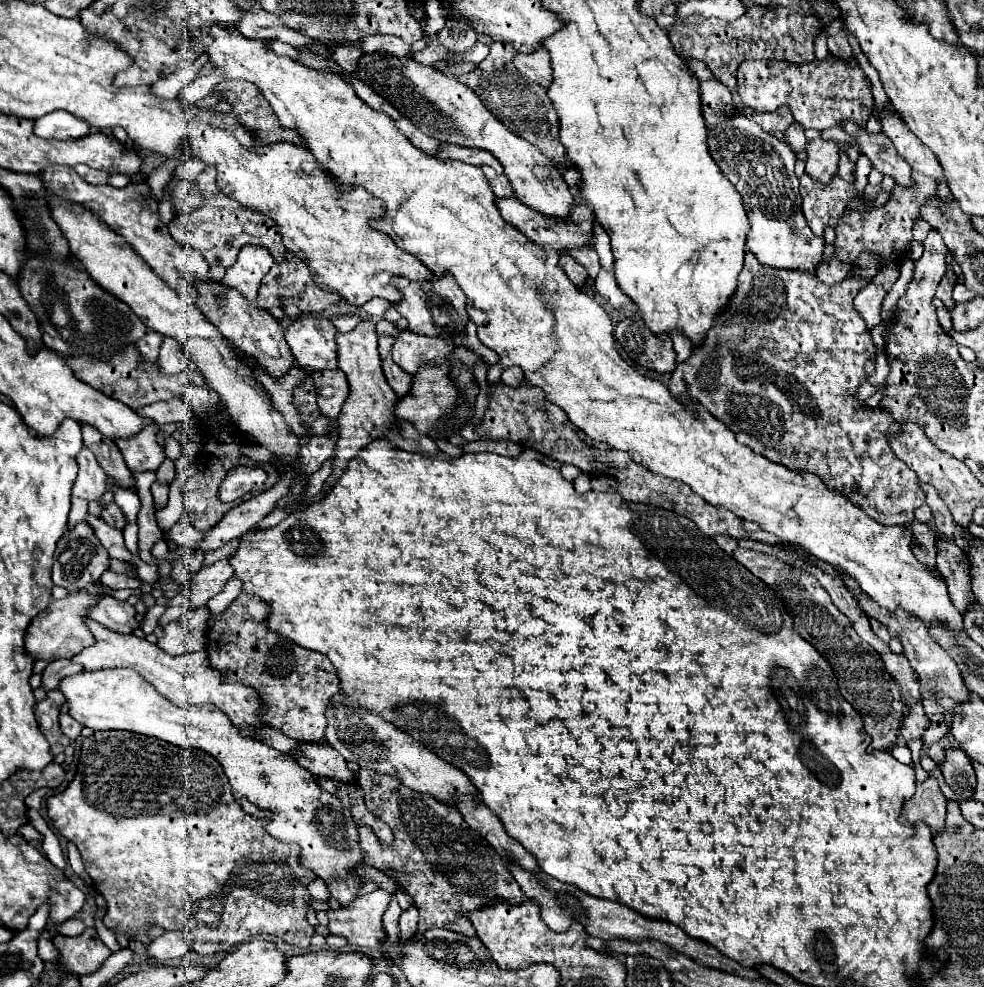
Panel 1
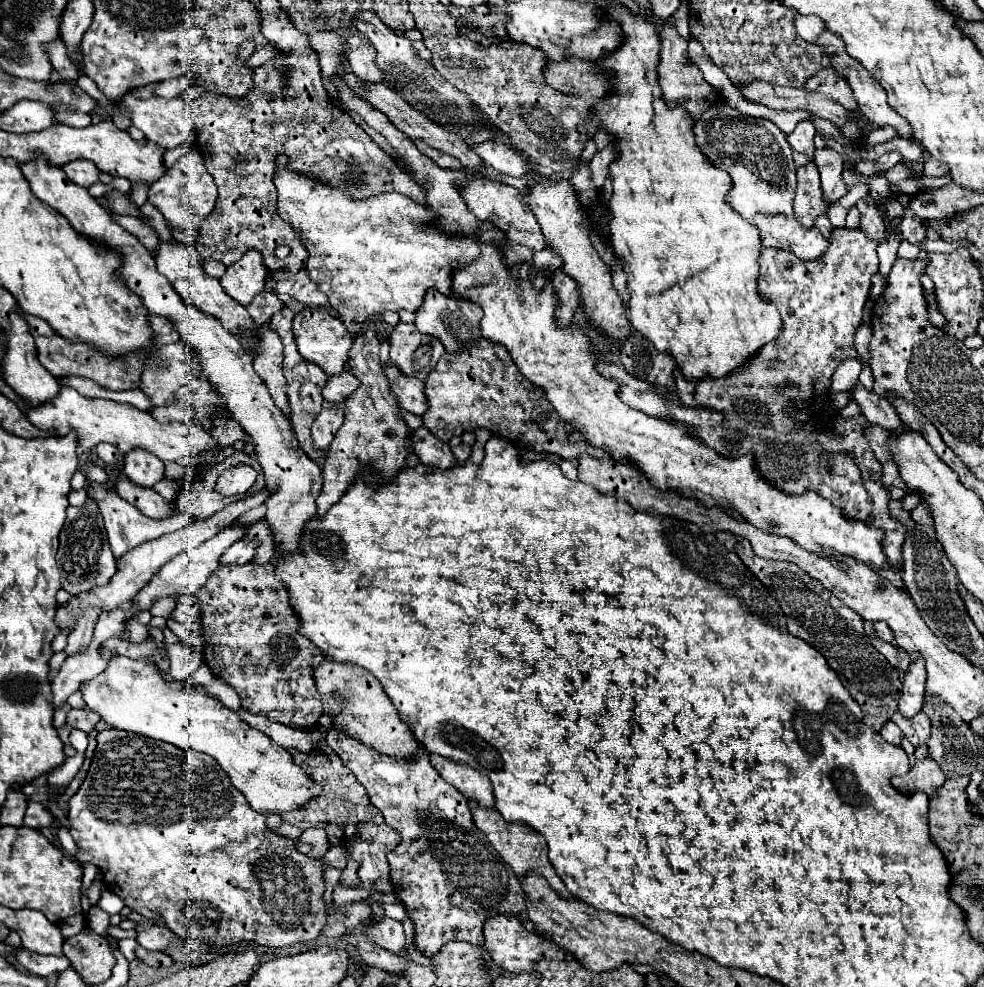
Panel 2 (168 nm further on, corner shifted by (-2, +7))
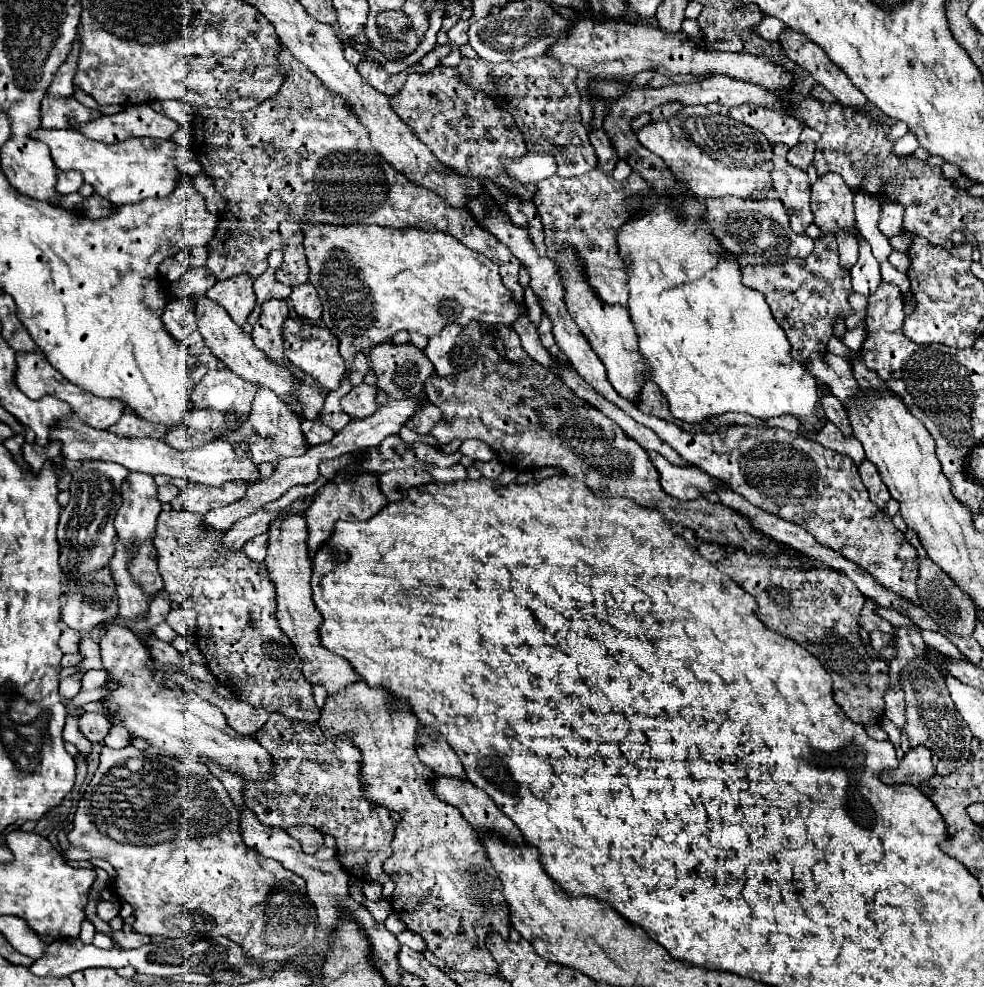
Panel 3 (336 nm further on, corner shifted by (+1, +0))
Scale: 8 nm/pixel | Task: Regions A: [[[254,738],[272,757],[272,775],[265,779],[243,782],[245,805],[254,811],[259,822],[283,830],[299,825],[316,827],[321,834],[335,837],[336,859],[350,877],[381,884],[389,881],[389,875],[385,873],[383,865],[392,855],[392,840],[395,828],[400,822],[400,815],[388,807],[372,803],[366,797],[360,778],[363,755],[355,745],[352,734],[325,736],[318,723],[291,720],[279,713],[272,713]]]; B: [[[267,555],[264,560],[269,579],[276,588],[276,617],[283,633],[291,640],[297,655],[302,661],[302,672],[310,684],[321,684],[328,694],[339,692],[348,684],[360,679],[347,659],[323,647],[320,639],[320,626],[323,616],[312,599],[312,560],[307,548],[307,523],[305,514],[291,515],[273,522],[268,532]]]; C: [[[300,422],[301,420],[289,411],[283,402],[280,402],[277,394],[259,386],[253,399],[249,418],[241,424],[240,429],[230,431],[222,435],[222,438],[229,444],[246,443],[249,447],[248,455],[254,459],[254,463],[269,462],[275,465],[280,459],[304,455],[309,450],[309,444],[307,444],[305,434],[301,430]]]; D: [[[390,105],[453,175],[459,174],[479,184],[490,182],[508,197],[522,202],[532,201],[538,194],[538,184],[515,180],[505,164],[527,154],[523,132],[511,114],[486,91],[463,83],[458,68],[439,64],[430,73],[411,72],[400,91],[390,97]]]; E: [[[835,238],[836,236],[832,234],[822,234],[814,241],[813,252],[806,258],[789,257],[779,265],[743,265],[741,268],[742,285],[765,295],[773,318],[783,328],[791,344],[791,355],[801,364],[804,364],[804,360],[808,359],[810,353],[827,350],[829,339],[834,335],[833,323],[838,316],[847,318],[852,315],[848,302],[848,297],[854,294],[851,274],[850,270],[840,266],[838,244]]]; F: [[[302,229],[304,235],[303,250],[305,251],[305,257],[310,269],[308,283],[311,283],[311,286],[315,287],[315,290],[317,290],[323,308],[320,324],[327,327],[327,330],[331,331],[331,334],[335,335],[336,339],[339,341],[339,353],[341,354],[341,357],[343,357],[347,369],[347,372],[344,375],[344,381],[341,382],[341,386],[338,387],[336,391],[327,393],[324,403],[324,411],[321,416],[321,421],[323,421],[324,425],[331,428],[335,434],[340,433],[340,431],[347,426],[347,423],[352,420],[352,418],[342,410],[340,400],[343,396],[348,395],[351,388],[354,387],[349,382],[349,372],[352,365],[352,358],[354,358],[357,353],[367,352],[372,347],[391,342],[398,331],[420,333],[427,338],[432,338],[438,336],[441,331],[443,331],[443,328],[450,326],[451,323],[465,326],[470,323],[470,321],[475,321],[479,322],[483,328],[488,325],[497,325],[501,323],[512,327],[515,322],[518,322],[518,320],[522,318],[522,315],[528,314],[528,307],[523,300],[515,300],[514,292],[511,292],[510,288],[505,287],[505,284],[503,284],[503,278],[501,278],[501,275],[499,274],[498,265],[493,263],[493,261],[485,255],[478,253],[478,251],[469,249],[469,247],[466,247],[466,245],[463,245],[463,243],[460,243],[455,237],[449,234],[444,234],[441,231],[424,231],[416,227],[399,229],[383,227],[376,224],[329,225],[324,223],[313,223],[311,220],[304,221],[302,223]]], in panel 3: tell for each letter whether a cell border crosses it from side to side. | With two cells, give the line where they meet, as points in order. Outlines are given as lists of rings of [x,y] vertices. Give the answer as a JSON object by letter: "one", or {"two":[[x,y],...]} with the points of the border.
{"A":"one","B":"one","C":"one","D":"one","E":"one","F":"one"}

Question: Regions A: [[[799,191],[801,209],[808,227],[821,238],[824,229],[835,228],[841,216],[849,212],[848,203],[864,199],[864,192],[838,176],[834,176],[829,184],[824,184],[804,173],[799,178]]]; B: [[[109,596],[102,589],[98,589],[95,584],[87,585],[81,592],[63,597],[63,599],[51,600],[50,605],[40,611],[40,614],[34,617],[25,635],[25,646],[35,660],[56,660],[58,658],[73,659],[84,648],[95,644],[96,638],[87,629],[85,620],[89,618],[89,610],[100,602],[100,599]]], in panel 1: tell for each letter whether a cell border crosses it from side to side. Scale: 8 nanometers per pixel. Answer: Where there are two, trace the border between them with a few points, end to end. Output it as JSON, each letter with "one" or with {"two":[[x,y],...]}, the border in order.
{"A":"one","B":"one"}

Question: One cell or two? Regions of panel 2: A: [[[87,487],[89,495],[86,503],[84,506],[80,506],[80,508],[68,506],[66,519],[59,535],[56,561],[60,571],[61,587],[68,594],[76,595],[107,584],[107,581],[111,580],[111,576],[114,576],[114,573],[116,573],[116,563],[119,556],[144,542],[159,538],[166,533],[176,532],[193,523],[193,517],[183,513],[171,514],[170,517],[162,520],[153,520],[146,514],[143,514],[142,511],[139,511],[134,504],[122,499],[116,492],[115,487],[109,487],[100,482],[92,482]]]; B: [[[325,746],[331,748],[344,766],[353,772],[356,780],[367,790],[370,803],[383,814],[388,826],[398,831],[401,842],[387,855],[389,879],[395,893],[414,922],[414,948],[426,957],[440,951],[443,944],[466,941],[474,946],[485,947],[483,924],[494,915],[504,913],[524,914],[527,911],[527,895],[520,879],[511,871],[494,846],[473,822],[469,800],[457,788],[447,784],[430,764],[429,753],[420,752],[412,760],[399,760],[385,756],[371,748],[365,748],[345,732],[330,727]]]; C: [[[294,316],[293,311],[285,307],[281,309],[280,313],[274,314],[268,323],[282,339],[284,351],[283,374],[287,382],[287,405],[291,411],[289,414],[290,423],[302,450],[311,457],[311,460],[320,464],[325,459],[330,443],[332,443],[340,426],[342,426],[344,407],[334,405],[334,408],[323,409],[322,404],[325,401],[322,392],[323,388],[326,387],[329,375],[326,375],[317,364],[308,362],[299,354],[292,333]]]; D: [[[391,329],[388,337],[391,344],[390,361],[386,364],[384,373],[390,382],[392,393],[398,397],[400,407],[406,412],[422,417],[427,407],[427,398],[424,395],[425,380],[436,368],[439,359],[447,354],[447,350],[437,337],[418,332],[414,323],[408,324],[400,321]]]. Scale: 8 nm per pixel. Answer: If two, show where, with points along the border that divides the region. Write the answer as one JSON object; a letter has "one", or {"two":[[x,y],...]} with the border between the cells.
{"A":{"two":[[88,495],[97,506],[110,549],[117,558]]},"B":"one","C":{"two":[[323,409],[313,421],[310,427],[310,434],[312,447],[315,450],[325,452]]},"D":{"two":[[390,361],[406,375],[418,377],[424,381]]}}

